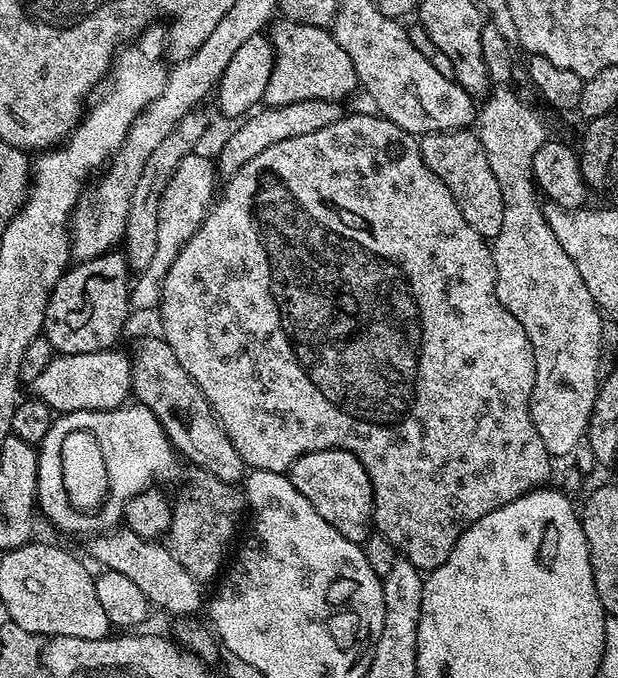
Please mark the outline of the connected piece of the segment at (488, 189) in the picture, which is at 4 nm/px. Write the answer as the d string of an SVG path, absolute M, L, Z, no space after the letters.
M453 130L450 132L434 132L420 140L420 157L446 182L450 194L454 194L454 202L462 210L466 222L478 230L485 238L495 238L498 230L502 230L502 190L498 186L498 178L494 178L494 170L490 170L490 162L486 158L486 150L482 150L479 135L472 130Z

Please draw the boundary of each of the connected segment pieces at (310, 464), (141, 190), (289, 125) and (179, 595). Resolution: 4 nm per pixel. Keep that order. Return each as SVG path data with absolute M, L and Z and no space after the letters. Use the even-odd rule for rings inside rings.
M337 448L311 452L292 464L290 479L306 502L310 502L310 506L314 506L314 510L318 510L318 514L322 514L322 518L342 534L342 538L350 538L350 542L363 545L373 535L372 483L362 462L358 462L354 454Z
M200 110L187 112L182 122L178 122L178 126L174 126L174 130L166 134L162 142L158 142L154 154L146 158L146 166L142 166L142 174L134 186L134 194L130 194L130 214L126 218L126 230L122 241L122 251L133 269L143 270L151 264L154 250L158 250L158 206L162 206L162 194L166 194L166 186L182 158L193 155L199 149L196 147L207 132L208 120Z
M312 99L306 102L291 103L290 106L267 107L255 111L247 118L241 119L235 125L237 128L225 138L220 153L214 156L217 173L224 178L238 174L238 170L242 170L242 166L246 166L246 162L250 162L250 158L262 154L263 150L274 145L275 142L282 142L286 138L294 138L303 134L316 133L325 126L333 125L344 115L344 110L341 108L343 107L337 101L331 99Z
M116 528L100 534L89 544L90 552L107 571L125 574L130 582L146 594L148 601L157 609L174 614L192 614L203 607L201 583L176 558L165 545L148 541L127 528Z

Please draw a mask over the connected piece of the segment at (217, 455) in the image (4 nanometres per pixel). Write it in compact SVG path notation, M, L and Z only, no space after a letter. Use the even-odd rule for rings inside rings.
M159 335L152 336L137 346L136 356L134 352L131 361L132 396L142 406L151 410L154 418L158 418L158 422L168 436L168 441L172 443L173 449L183 459L185 456L190 463L198 464L196 466L201 471L207 472L209 476L218 478L224 484L239 485L246 475L246 465L242 462L238 450L234 450L234 442L230 442L226 430L220 425L220 420L210 406L210 402L206 402L202 390L198 390L198 382L194 382L194 378L190 378L190 374L186 374L186 370L182 370L182 362L178 362L174 350L170 350L170 346Z

